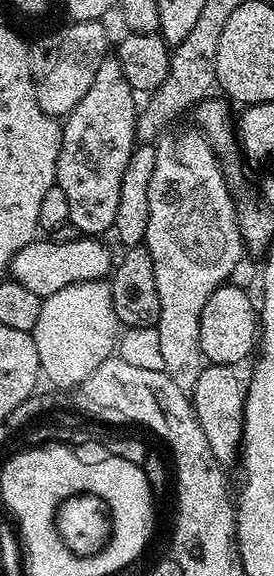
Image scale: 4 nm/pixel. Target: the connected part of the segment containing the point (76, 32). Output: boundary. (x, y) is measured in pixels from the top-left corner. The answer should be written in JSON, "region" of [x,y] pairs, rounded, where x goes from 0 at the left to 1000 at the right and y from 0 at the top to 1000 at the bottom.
{"region":[[[336,33],[299,40],[252,36],[241,42],[241,47],[186,56],[168,68],[142,69],[135,76],[124,73],[106,90],[142,189],[197,203],[241,203],[288,182],[318,155],[332,153],[365,108],[405,89],[380,38]]]}

